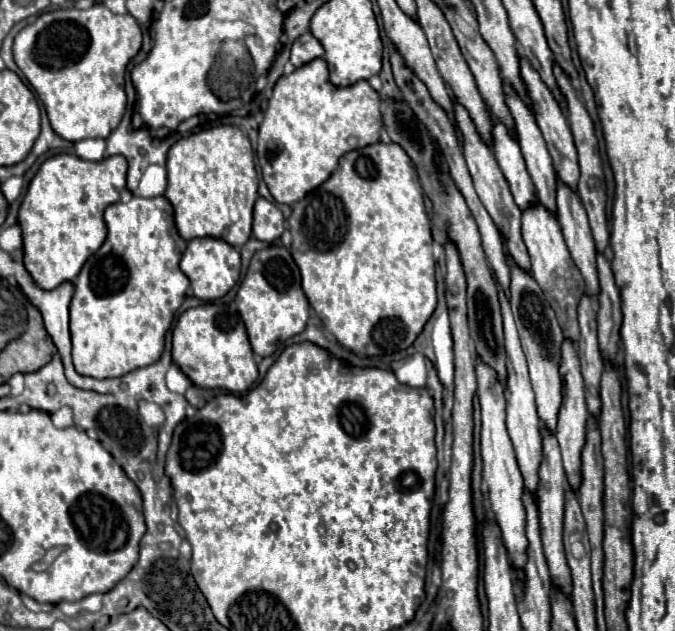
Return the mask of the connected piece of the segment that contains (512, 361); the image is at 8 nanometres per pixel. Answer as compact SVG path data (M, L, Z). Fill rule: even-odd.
M499 287L499 303L501 303L501 315L503 315L505 353L507 353L507 379L505 379L505 387L507 387L507 429L509 429L509 437L513 441L513 447L515 447L519 469L521 469L523 479L525 479L525 487L535 495L537 469L539 469L539 463L541 463L541 433L539 433L541 419L537 415L535 393L533 393L531 383L529 383L527 361L525 361L521 343L519 343L519 333L517 333L517 327L515 327L511 305L509 305L509 299L505 297L505 291L501 287Z

